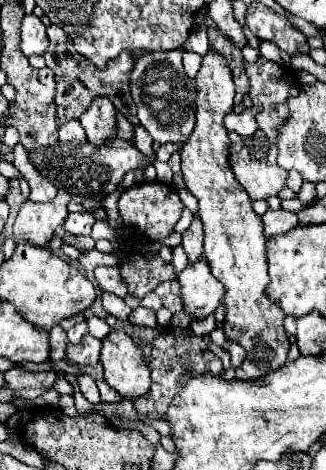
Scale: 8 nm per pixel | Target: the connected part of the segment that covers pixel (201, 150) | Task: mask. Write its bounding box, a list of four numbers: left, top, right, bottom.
[182,50,290,380]

